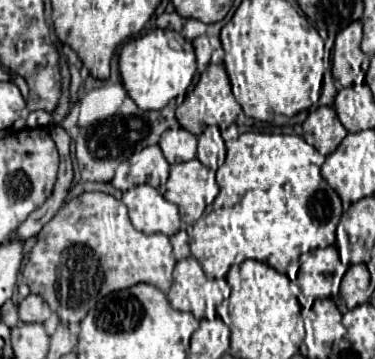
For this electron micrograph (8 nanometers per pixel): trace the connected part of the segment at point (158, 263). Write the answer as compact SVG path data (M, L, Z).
M99 191L67 201L37 233L37 243L27 261L23 263L23 281L31 293L47 301L63 325L81 323L101 297L137 283L149 283L167 293L175 267L169 237L163 233L139 233L123 201Z

